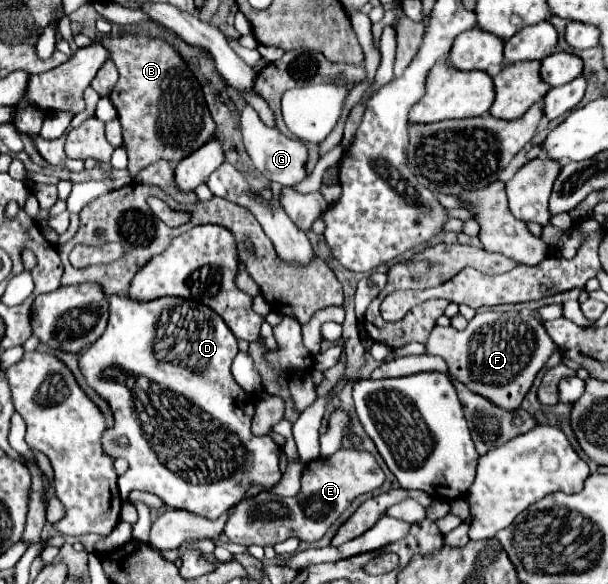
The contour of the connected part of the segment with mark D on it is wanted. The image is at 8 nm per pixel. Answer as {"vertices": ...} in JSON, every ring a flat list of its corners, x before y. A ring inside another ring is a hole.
{"vertices":[[113,296,109,298,109,324,105,328,105,332,101,334,101,338,97,338,97,342,93,342,79,358,79,370,87,382,89,388,93,388,113,410,115,416,115,426,107,428,101,436,101,444,103,450,113,458,125,458,129,462,129,470,119,476,117,486,119,494,123,501,128,499,131,491,145,491,157,496,161,496,165,500,165,504,171,504,173,508,179,510,189,510,193,514,205,517,207,519,217,519,225,510,229,510,235,502,239,502,239,498,245,496,245,492,253,486,263,486,267,490,271,490,273,486,277,486,277,482,281,480,281,470,279,470,279,456,281,456,281,446,271,438,271,436,255,436,251,432,251,420,255,414,251,414,251,404,247,402,247,398,243,398,241,392,245,392,233,378,231,374,231,362,233,356,237,354,237,338,233,336,233,332,225,326,223,318,219,318,209,306,195,302,195,300,183,300,183,298,173,298,173,296,165,296,165,298,157,298,153,302,131,302,127,300,127,296],[161,392,169,392,169,400,161,398],[117,436,127,436,129,438,129,448,125,450,117,450,117,446,113,446,113,438]]}

